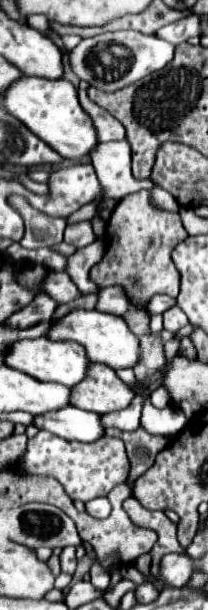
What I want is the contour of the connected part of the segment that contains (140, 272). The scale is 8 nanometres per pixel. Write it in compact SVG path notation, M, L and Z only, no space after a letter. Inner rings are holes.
M140 190L124 196L116 204L106 224L104 238L106 238L106 254L102 262L92 266L90 278L100 288L112 284L124 286L126 294L132 300L132 312L126 314L124 320L136 336L144 336L150 332L148 328L150 316L144 312L144 302L154 294L178 292L180 286L180 274L170 258L170 252L174 250L176 244L180 244L186 238L182 218L178 212L168 212L152 206L150 190Z

